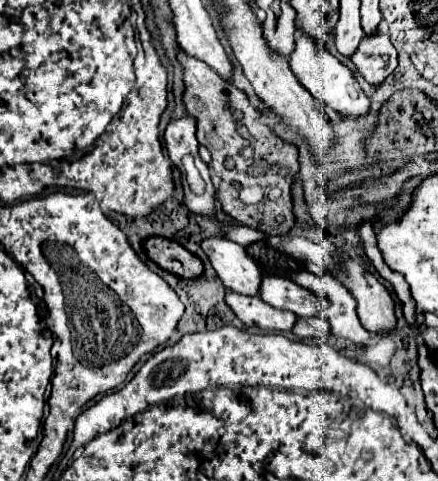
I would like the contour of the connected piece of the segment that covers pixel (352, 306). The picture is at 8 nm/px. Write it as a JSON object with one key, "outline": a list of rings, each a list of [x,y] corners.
{"outline":[[[297,272],[291,276],[291,280],[329,302],[325,316],[331,324],[333,336],[349,340],[359,348],[365,344],[369,332],[359,322],[357,302],[353,300],[353,296],[349,296],[349,290],[339,280],[333,280],[331,274],[313,276],[311,272]]]}

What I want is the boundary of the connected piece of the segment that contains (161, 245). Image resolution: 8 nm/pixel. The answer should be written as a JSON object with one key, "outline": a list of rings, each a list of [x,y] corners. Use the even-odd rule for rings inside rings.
{"outline":[[[149,238],[145,244],[143,244],[147,256],[163,270],[179,276],[179,278],[197,278],[201,276],[203,272],[203,264],[201,260],[191,254],[189,250],[185,250],[181,244],[173,242],[173,240],[167,240],[167,238]]]}

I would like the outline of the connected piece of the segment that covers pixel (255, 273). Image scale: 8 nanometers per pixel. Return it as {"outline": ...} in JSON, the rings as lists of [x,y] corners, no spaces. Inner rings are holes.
{"outline":[[[209,238],[201,242],[201,248],[209,256],[209,262],[215,268],[217,276],[229,290],[257,296],[263,276],[257,264],[247,256],[243,246],[225,238]]]}

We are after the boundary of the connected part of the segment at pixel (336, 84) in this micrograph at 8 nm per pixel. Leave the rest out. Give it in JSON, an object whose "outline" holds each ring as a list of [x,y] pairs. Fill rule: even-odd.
{"outline":[[[297,30],[295,50],[289,56],[289,64],[291,64],[291,70],[297,74],[299,82],[313,94],[317,102],[329,106],[335,112],[343,112],[343,114],[353,114],[353,116],[367,114],[369,98],[363,94],[353,72],[343,62],[339,62],[335,56],[325,52],[323,46],[317,44],[317,40],[313,40],[313,36],[305,36],[305,32]]]}

